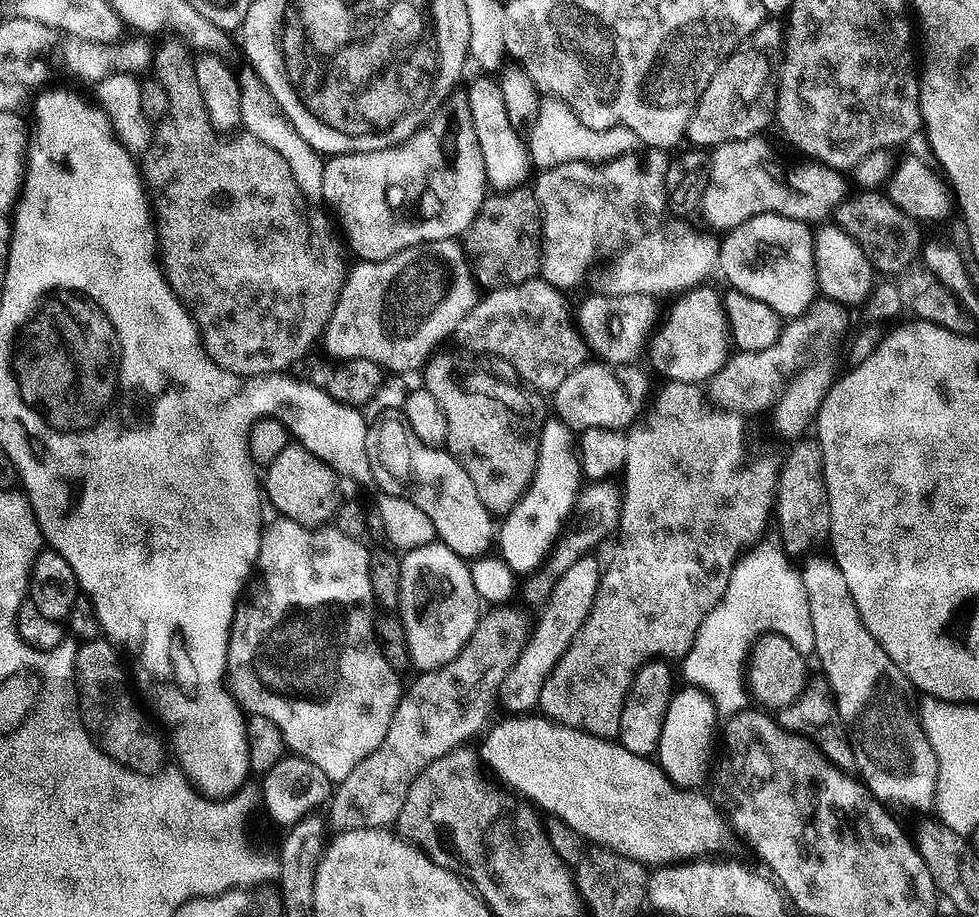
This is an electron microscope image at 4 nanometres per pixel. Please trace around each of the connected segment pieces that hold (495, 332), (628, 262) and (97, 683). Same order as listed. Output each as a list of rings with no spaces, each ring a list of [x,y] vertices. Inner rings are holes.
[[[533,278],[533,279],[530,279],[530,280],[524,280],[520,284],[509,284],[509,283],[507,283],[503,286],[493,287],[491,290],[488,290],[488,293],[486,293],[485,296],[484,296],[484,293],[483,293],[483,295],[481,295],[479,297],[479,299],[477,299],[476,305],[470,310],[470,314],[468,315],[468,317],[465,318],[465,320],[463,320],[462,323],[460,324],[459,329],[458,329],[458,336],[461,336],[461,338],[464,339],[464,340],[468,340],[469,346],[472,347],[474,351],[476,351],[476,352],[489,352],[490,355],[497,356],[497,358],[500,359],[500,360],[505,360],[505,362],[508,363],[510,367],[517,368],[517,370],[520,371],[521,378],[524,379],[525,382],[528,383],[530,387],[537,388],[537,390],[540,391],[540,392],[548,392],[548,394],[554,394],[558,390],[558,386],[562,386],[562,382],[566,382],[566,378],[569,376],[569,374],[575,368],[579,368],[581,364],[585,363],[585,360],[586,360],[586,356],[584,356],[585,341],[582,339],[582,336],[581,336],[582,341],[580,341],[579,334],[576,333],[574,329],[572,329],[572,324],[571,324],[570,321],[568,321],[568,300],[564,296],[567,296],[567,295],[565,295],[565,293],[563,291],[561,291],[561,289],[555,288],[553,284],[548,284],[542,278]]]
[[[688,228],[682,229],[681,232],[660,231],[650,230],[639,240],[627,245],[615,257],[617,260],[613,262],[612,269],[604,280],[603,291],[607,295],[642,294],[660,298],[663,292],[678,294],[707,281],[704,279],[707,278],[708,271],[717,267],[721,241],[712,236],[695,236]]]
[[[106,638],[85,640],[77,647],[74,695],[80,717],[84,719],[86,730],[108,757],[136,772],[152,774],[163,769],[160,767],[164,764],[166,744],[163,739],[160,741],[156,737],[155,730],[148,725],[148,720],[144,717],[145,709],[136,705],[138,696],[130,683],[129,669],[126,664],[124,669],[120,659],[122,656],[116,645]]]

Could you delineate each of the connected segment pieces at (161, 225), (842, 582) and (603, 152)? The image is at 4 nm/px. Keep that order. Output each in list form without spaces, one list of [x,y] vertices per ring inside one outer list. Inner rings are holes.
[[[171,39],[158,48],[158,59],[154,64],[155,79],[159,80],[160,85],[166,90],[168,112],[155,125],[152,145],[142,154],[142,175],[156,229],[160,267],[164,269],[164,276],[172,287],[172,292],[192,315],[193,322],[200,330],[200,340],[204,343],[209,358],[215,364],[222,366],[222,370],[245,378],[263,378],[280,374],[291,369],[288,367],[299,356],[306,355],[308,347],[318,340],[324,329],[328,327],[328,319],[331,318],[336,301],[340,298],[342,273],[345,271],[344,256],[340,253],[340,244],[330,229],[324,228],[321,232],[316,229],[316,216],[312,213],[313,205],[308,202],[304,202],[301,208],[296,205],[296,200],[301,199],[300,187],[294,182],[290,168],[277,152],[270,150],[257,136],[247,130],[237,131],[231,138],[225,138],[216,131],[208,117],[206,102],[202,102],[202,90],[194,74],[193,53],[183,40]]]
[[[827,555],[811,556],[803,561],[804,573],[799,573],[798,580],[803,585],[810,606],[810,622],[816,643],[814,656],[820,659],[823,679],[834,700],[836,696],[834,712],[848,737],[850,752],[856,755],[860,763],[859,779],[867,784],[869,792],[885,806],[893,809],[913,808],[916,812],[924,812],[927,808],[929,810],[934,804],[936,777],[940,774],[940,768],[936,764],[930,742],[920,729],[920,717],[914,707],[914,700],[908,697],[909,685],[886,650],[882,650],[870,630],[866,630],[858,614],[858,606],[854,606],[854,598],[846,586],[846,578],[842,578],[842,570],[838,570],[835,560]]]
[[[555,98],[541,99],[538,118],[527,129],[526,143],[533,165],[540,170],[579,160],[584,160],[587,164],[602,164],[606,160],[624,156],[627,152],[635,152],[641,147],[638,134],[634,134],[634,130],[623,126],[594,130],[583,124],[563,102]]]

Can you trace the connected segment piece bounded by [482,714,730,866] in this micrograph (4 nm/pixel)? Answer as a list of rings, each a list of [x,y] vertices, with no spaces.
[[[520,714],[508,719],[512,720],[493,723],[487,729],[483,737],[483,763],[487,767],[489,764],[504,783],[521,792],[524,795],[521,797],[531,801],[541,813],[549,812],[552,818],[559,818],[585,841],[593,840],[596,843],[593,845],[603,846],[619,856],[629,856],[645,866],[691,862],[716,854],[712,852],[727,842],[730,824],[725,813],[716,809],[715,802],[700,790],[676,787],[651,759],[630,754],[630,750],[611,739],[591,736],[581,728],[567,728],[540,714]]]

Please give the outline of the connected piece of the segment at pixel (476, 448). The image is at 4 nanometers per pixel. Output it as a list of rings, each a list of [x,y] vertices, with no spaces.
[[[448,360],[425,363],[423,387],[442,406],[448,423],[447,451],[470,474],[482,506],[493,514],[507,514],[524,496],[534,478],[540,449],[541,421],[530,409],[515,408],[524,396],[516,388],[484,372],[463,372]]]

